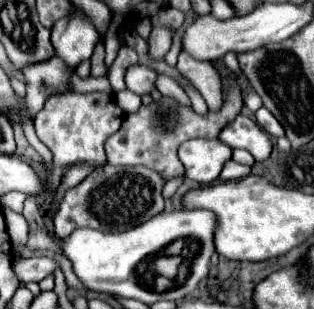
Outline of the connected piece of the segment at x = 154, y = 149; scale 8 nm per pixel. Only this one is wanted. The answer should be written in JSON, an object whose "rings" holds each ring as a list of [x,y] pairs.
{"rings":[[[224,63],[216,71],[218,71],[220,79],[226,81],[226,97],[224,97],[224,103],[218,111],[208,111],[206,115],[200,115],[200,113],[194,113],[192,107],[180,105],[172,97],[162,97],[160,101],[152,99],[148,105],[142,103],[140,109],[136,113],[126,115],[122,127],[106,139],[104,147],[106,147],[108,163],[146,165],[146,167],[158,171],[164,179],[172,179],[172,177],[182,175],[184,167],[180,165],[180,159],[178,159],[178,147],[188,139],[218,137],[220,131],[226,127],[226,123],[232,123],[232,119],[240,113],[240,109],[244,105],[234,73],[228,71],[228,67]]]}

